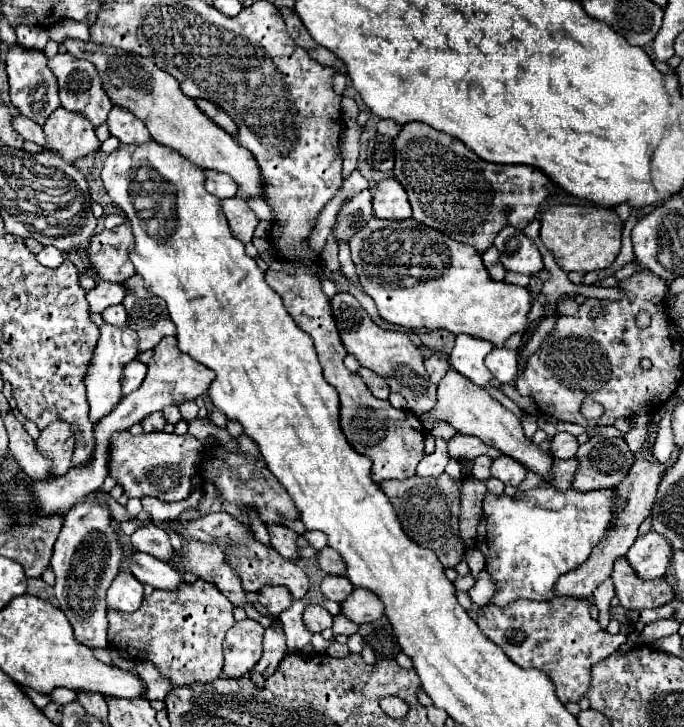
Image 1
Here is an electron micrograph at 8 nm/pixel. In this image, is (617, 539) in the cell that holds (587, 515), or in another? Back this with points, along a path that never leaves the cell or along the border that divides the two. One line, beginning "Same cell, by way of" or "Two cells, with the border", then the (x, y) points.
Two cells, with the border (592, 554), (594, 548), (600, 545), (605, 535), (608, 535), (608, 532), (613, 528), (613, 519), (616, 515), (614, 504), (616, 503)

